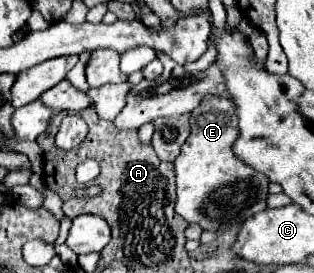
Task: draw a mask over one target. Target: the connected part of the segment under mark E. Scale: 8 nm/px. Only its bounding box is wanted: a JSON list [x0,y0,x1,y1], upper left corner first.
[174,97,268,231]

